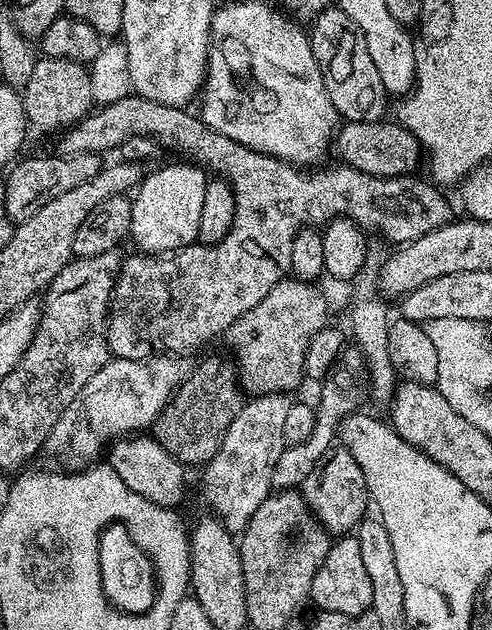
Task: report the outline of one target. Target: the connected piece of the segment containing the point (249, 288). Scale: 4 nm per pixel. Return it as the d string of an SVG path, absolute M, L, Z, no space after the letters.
M137 94L126 95L121 97L121 101L113 101L96 106L87 112L87 115L81 121L77 121L68 127L66 131L58 136L58 150L64 155L80 155L81 153L104 153L103 151L114 152L127 139L133 138L135 135L145 135L149 139L155 140L160 148L176 151L176 156L186 157L190 162L206 169L208 172L214 173L218 178L227 180L231 184L233 193L235 194L235 216L233 217L233 225L229 229L229 233L225 233L225 237L219 243L200 243L198 241L183 247L177 252L168 255L149 255L146 253L134 253L122 260L119 265L119 276L115 279L115 288L111 294L111 309L107 312L107 350L116 359L150 359L156 353L167 352L176 357L186 356L186 351L195 351L198 347L206 345L210 339L222 336L229 329L229 325L233 325L233 321L237 321L237 317L241 317L241 313L249 313L249 309L253 309L253 305L257 305L257 301L261 301L261 297L265 297L265 293L269 293L269 289L273 289L273 285L277 285L291 270L291 262L289 261L289 253L293 253L293 237L303 227L313 227L316 225L326 225L330 219L351 219L359 227L368 233L374 231L383 231L382 238L384 240L392 239L395 245L406 245L415 239L425 237L425 233L433 233L433 229L444 227L447 223L452 222L451 207L447 204L447 199L442 190L433 183L424 179L415 179L411 175L398 175L392 179L382 179L376 175L369 173L361 173L346 165L338 165L339 167L331 167L328 171L319 171L323 169L304 169L295 166L294 163L287 163L284 159L278 159L272 155L262 155L253 149L249 149L245 145L241 145L237 141L233 141L229 137L225 137L221 133L217 133L213 129L209 129L209 125L205 125L202 118L198 114L190 115L190 110L181 107L170 107L169 105L161 105L157 101L149 101L145 97Z

